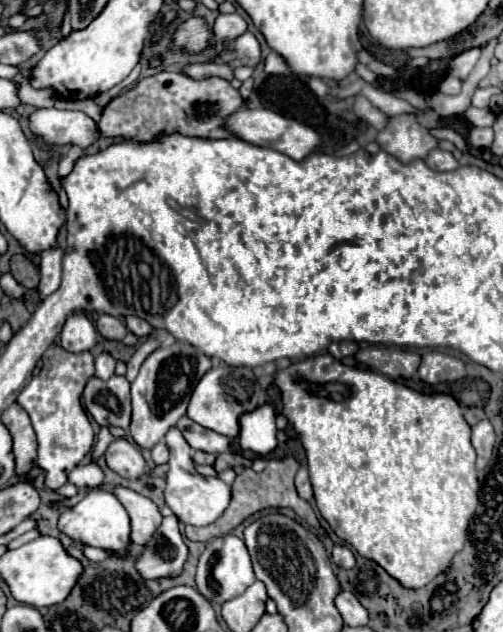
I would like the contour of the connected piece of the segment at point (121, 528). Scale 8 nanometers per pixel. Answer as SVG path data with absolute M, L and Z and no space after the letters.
M92 489L80 503L68 509L60 519L60 531L66 533L70 539L80 541L90 547L102 547L110 551L114 557L128 559L128 543L130 543L130 517L118 497L104 489Z

